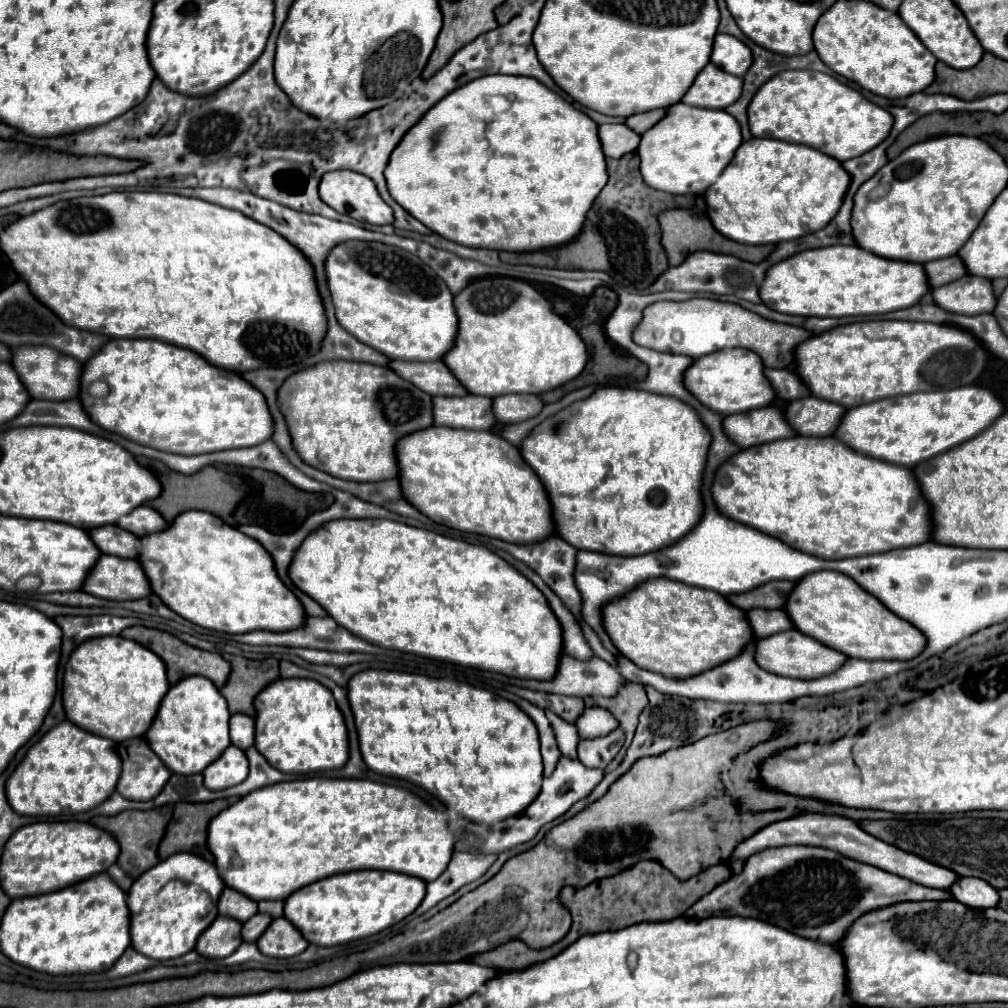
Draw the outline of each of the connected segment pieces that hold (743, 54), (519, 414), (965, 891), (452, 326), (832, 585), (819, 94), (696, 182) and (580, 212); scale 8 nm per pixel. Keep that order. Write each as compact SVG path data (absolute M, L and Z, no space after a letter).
M715 35L715 45L711 53L711 63L721 67L723 71L743 77L753 63L751 51L733 35Z
M501 395L493 399L495 417L499 423L521 423L541 413L545 403L537 395Z
M959 877L959 883L951 887L951 895L973 909L989 909L999 901L997 891L989 883L983 883L983 879L975 877Z
M347 241L331 249L325 267L335 315L361 343L399 361L441 361L453 349L459 327L453 295L417 255L383 243Z
M817 571L803 577L793 589L785 609L801 633L849 657L907 661L927 647L925 635L915 629L913 623L899 619L875 595L867 593L849 575L839 571Z
M783 71L769 79L753 97L749 105L749 127L753 137L809 145L843 163L871 151L887 139L891 115L827 73Z
M675 103L663 121L641 135L637 153L641 157L639 171L649 187L671 195L703 193L729 165L733 153L741 145L741 129L735 117L723 109L699 109Z
M485 75L441 99L407 131L385 169L387 187L405 211L459 245L497 251L537 251L561 245L579 233L589 207L607 183L597 129L591 117L537 79Z

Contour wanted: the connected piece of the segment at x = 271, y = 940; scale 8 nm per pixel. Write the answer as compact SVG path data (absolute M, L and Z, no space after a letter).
M273 919L271 927L267 927L267 931L257 939L257 947L263 955L269 957L293 957L299 955L307 949L307 941L303 939L303 935L299 931L295 931L295 927L285 919Z

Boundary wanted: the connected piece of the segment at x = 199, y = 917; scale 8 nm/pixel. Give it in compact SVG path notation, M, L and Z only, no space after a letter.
M175 853L167 857L165 861L157 863L155 867L147 869L129 889L127 893L127 905L131 911L131 947L139 951L145 957L151 957L155 961L167 961L181 957L189 953L197 937L213 923L217 917L217 899L223 891L223 879L217 871L217 867L193 853Z

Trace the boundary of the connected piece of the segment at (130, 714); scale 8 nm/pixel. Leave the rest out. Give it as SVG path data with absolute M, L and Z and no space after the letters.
M125 637L89 639L71 653L65 665L63 705L67 719L113 741L145 735L167 691L165 663L153 651Z

